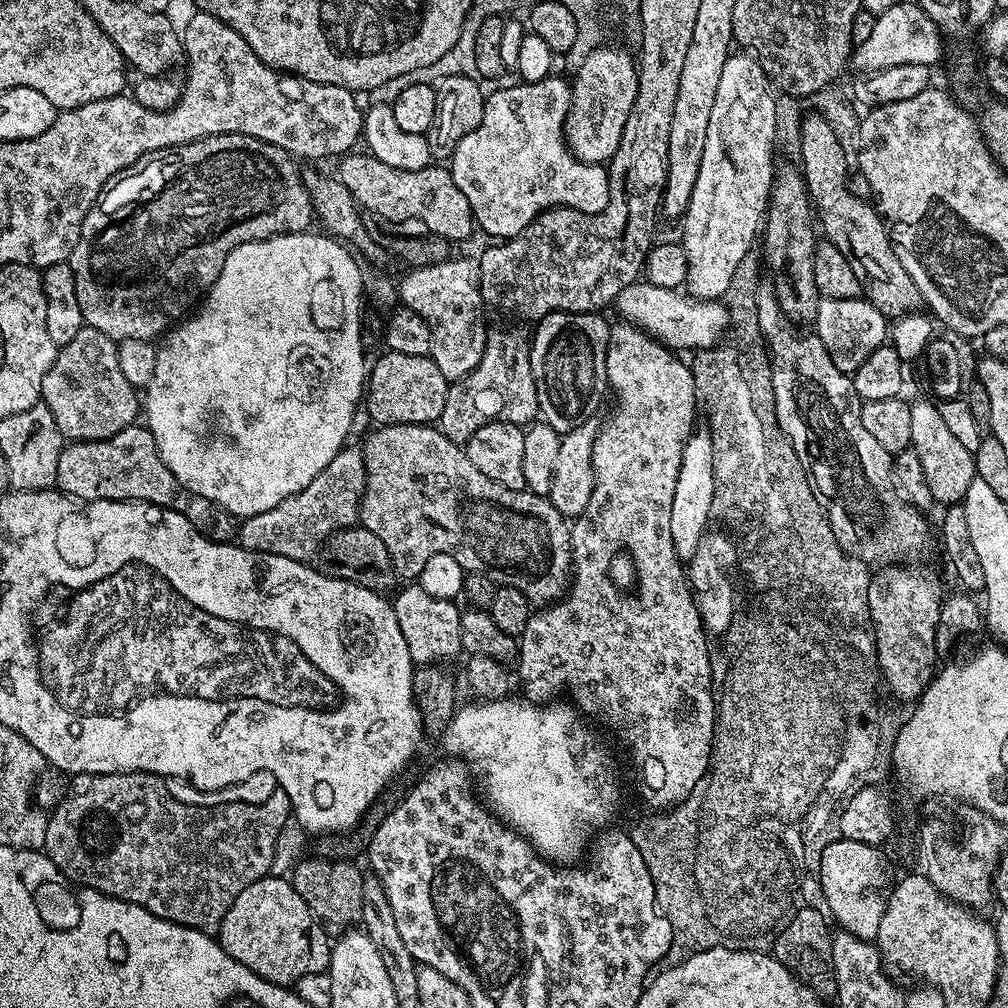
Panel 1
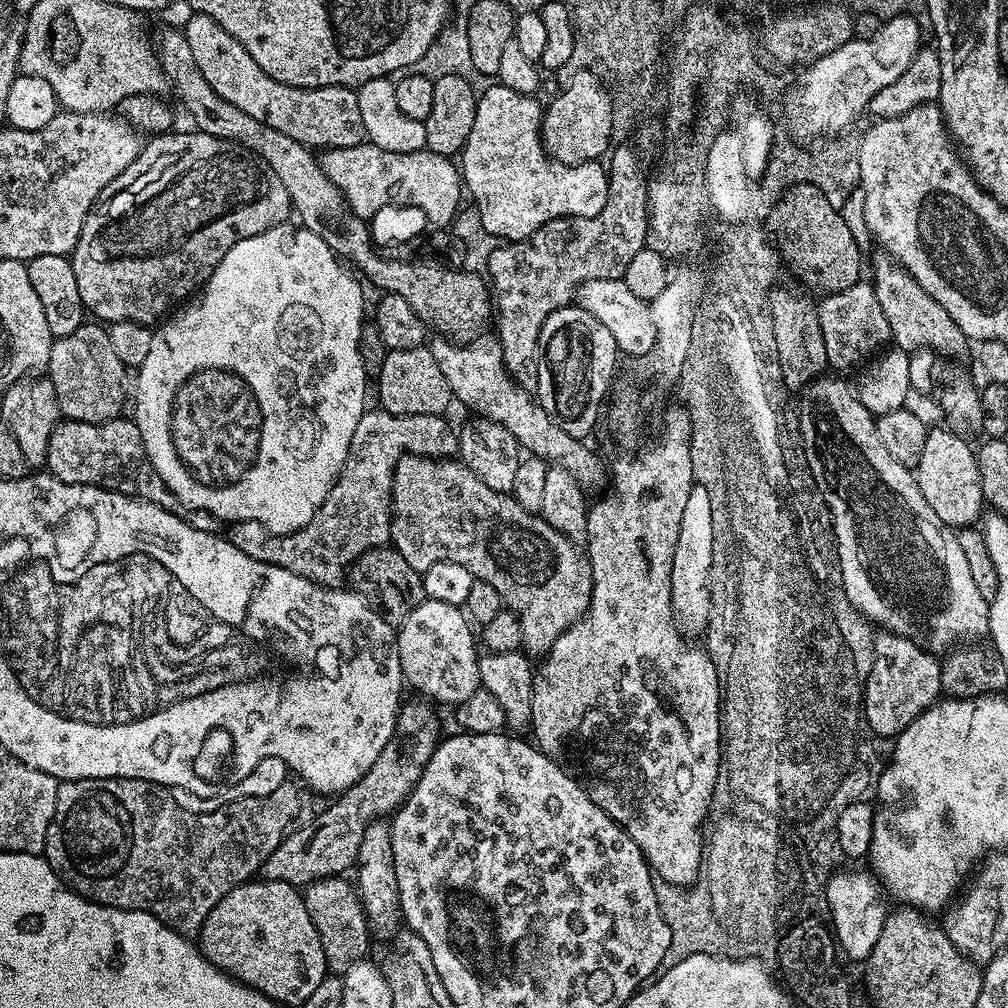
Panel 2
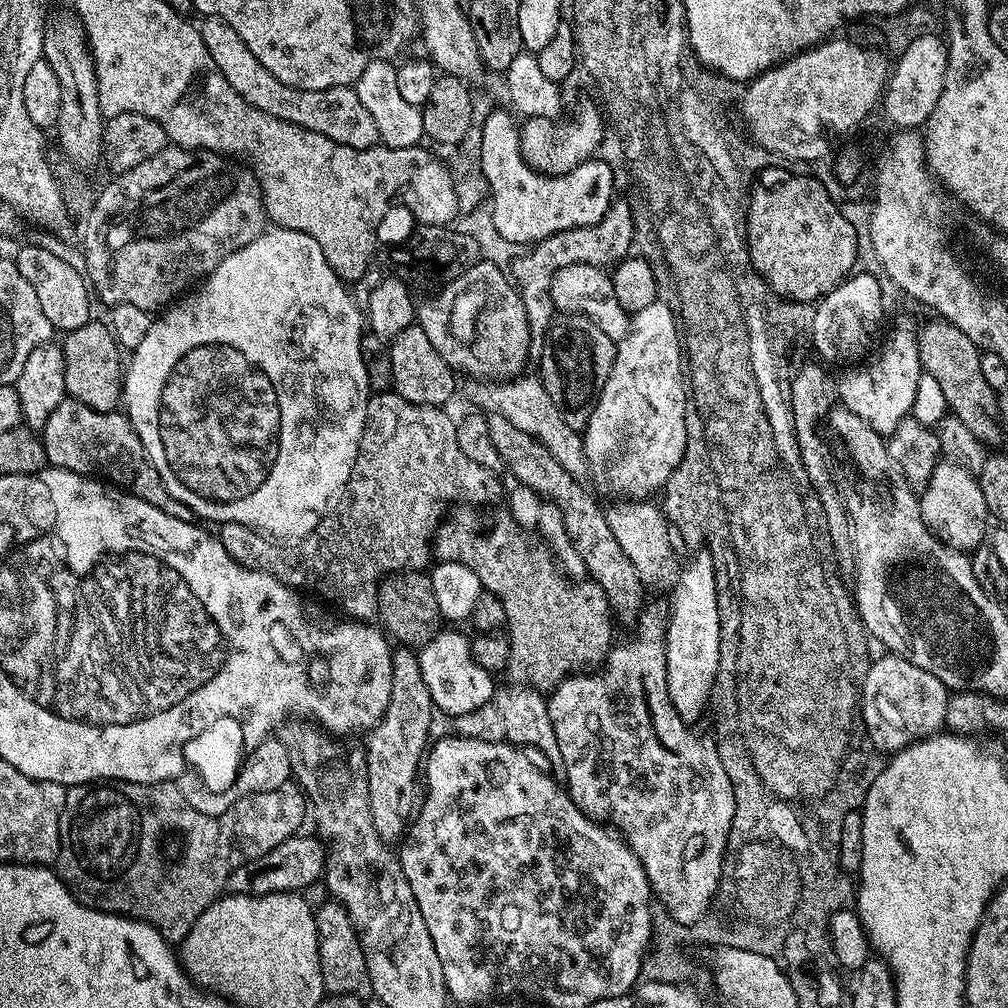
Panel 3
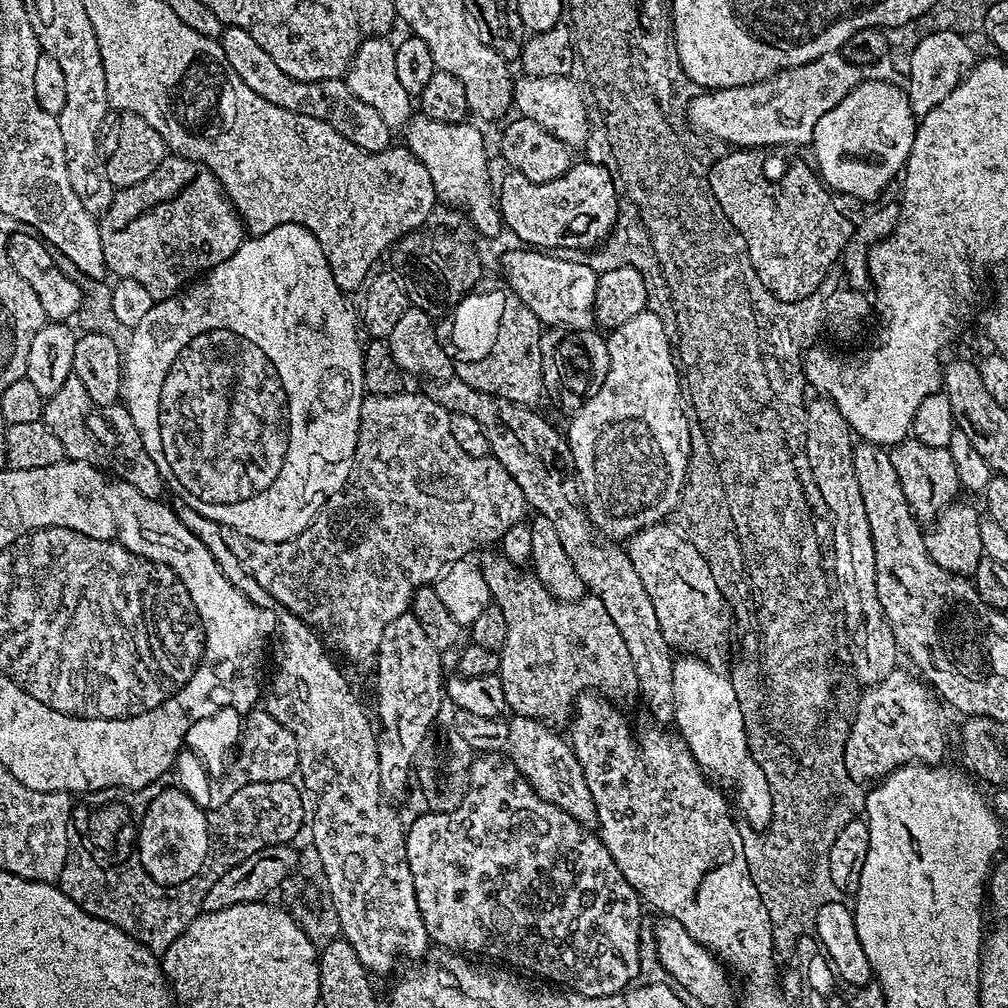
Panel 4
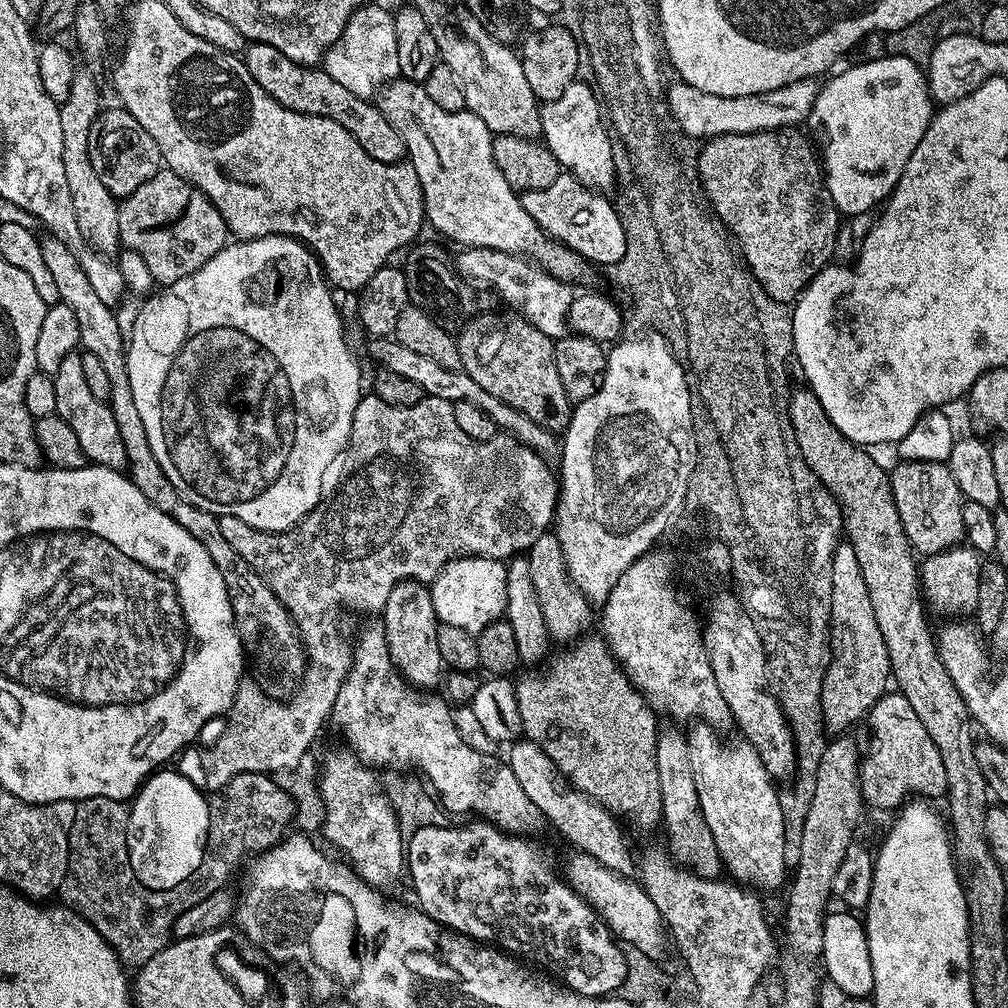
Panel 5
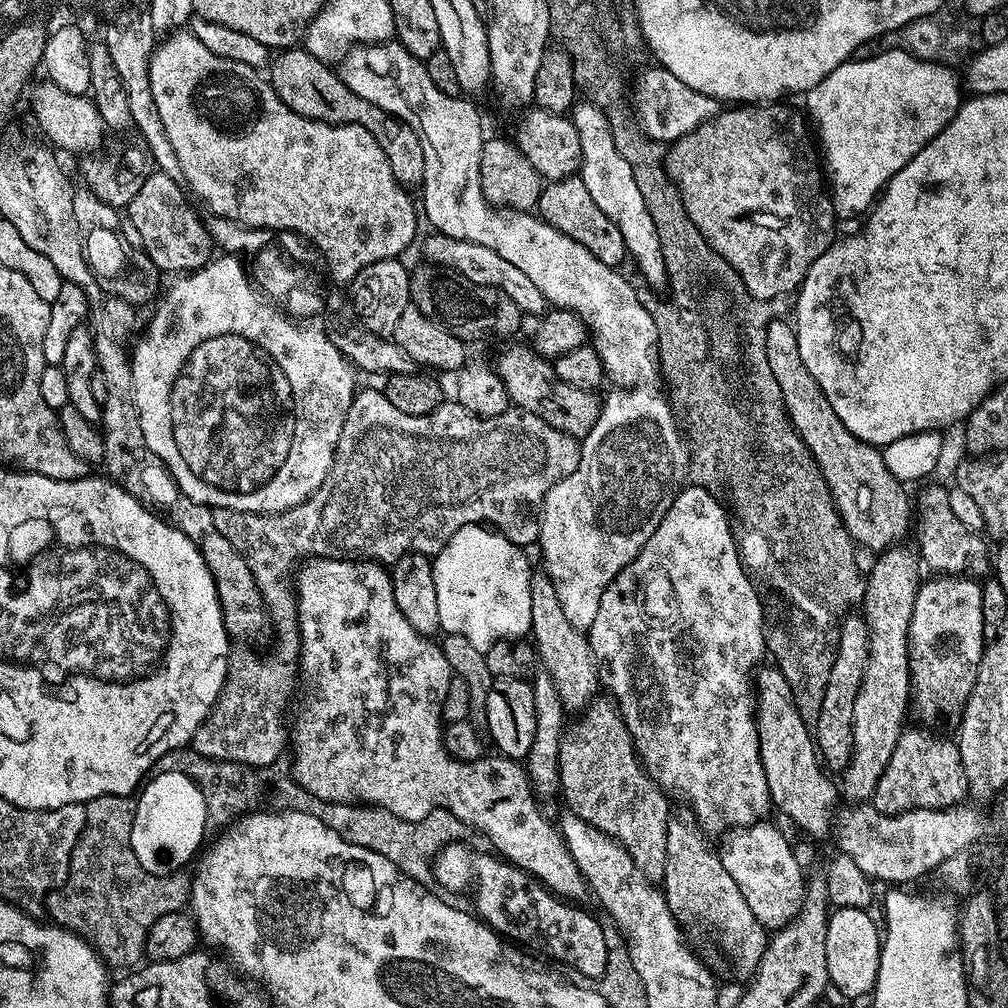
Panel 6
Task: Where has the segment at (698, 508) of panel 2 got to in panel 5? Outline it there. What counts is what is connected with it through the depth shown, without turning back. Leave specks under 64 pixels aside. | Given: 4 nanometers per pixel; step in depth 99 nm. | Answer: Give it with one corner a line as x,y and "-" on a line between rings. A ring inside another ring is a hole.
700,722
695,727
687,733
690,770
694,770
694,790
698,790
700,809
714,834
723,867
756,890
783,885
790,863
781,855
780,808
773,795
777,785
750,743
727,744
713,725

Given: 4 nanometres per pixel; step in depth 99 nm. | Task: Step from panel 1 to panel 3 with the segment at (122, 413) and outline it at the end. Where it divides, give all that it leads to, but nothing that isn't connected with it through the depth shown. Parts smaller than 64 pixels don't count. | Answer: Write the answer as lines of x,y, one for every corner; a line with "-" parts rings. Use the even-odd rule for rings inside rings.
89,319
78,330
63,337
64,365
66,366
66,393
99,412
115,412
121,407
124,391
125,365
120,364
122,348
113,336
111,327
102,319

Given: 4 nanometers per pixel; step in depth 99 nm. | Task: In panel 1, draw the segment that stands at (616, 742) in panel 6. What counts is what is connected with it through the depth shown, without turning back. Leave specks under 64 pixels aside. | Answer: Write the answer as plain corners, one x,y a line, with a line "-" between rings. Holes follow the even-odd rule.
386,424
375,429
362,443
364,453
364,469
368,475
368,481
364,484
364,499
360,501
359,523
366,530
378,534
382,542
386,542
386,550
392,559
392,568
397,577
404,582
412,582
417,579
426,566
426,558
434,558
434,554
450,554
455,556
458,566
464,568
465,573
486,572
491,580
501,588
513,588
522,590
522,594
533,606
547,606
556,603
567,593
570,587
572,574
572,530
569,521
552,505
547,496
536,496
530,491
506,490
506,486
498,486
486,474
482,474
470,463
470,458
465,454
463,447
450,438
446,438
439,427
426,424

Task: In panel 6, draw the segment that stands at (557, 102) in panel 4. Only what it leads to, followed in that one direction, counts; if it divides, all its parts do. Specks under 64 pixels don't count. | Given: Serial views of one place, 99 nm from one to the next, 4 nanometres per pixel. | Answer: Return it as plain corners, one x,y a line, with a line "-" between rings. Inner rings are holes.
580,102
571,109
570,119
578,130
578,142
582,142
582,158
578,175
586,186
586,194
590,194
590,198
594,198
594,203
598,205
598,210
602,210
602,214
606,214
606,218
610,218
610,222
618,226
622,234
624,251
631,259
632,256
636,259
645,282
650,284
648,286
654,290
667,289
669,275
664,261
662,242
659,241
659,231
635,181
634,171
614,146
614,137
606,114
594,103

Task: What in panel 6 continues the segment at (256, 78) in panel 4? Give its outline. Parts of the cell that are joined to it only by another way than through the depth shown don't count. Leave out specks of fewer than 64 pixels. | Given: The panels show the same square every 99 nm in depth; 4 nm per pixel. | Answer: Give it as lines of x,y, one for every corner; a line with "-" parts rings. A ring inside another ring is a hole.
297,46
281,51
277,56
280,57
277,60
275,57
270,64
270,83
278,98
282,98
290,110
311,120
321,120
327,124
357,124
370,130
378,146
382,146
382,154
386,154
396,181
405,186
423,185
426,158
422,158
422,142
409,124
388,115
386,110
374,106
374,102
358,98
358,94
354,94
354,90
350,90
350,86
346,86
346,82
342,82
329,65
314,58
307,48

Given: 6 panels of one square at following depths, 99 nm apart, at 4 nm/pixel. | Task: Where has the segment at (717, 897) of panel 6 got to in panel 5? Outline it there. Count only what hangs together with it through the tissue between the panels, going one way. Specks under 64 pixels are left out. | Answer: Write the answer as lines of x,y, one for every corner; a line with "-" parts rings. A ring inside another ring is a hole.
661,727
656,733
656,761
664,811
662,828
668,831
667,851
677,864
699,876
719,877
722,872
720,851
714,842
710,826
706,826
704,821
698,802
698,790
694,790
694,770
690,770
687,735
676,728

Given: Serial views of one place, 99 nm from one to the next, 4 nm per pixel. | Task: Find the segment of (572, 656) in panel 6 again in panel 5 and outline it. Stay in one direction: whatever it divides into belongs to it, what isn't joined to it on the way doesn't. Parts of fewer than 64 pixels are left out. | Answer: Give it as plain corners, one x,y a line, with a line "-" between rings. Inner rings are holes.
549,530
542,533
535,540
534,546
528,548
526,559
530,566
530,579
534,581
534,594
538,594
538,606
542,606
542,618
546,618
546,630
549,637
553,641
568,640
567,642
583,637
591,629
588,628
591,624
593,627
594,616
592,620
592,611
594,611
594,608
590,601
578,590
578,586
574,586
574,582
566,570
566,558
562,554
562,546
558,542
555,531

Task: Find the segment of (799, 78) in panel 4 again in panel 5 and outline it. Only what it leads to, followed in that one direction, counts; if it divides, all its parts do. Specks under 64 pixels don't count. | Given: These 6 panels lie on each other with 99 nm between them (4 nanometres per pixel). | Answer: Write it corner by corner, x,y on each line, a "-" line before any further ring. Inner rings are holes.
815,79
790,82
778,90
762,94
750,94
742,98
722,98
718,94
706,94
683,82
668,84
666,99
668,113
681,133
693,138
711,138
722,134
750,134
775,128
794,128
807,121
816,101
818,84

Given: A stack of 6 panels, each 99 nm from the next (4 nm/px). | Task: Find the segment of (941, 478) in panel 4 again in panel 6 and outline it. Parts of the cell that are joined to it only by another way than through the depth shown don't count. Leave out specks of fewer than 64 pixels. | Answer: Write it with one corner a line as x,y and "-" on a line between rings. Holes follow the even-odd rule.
923,485
920,497
914,500
914,528
920,531
919,555
923,563
933,569
933,573
942,576
967,576
984,578
990,572
990,548
984,545
985,537
980,532
971,532
952,511
948,488
945,485

